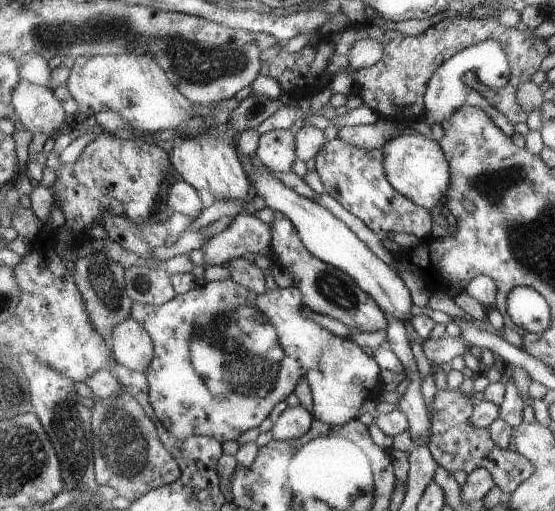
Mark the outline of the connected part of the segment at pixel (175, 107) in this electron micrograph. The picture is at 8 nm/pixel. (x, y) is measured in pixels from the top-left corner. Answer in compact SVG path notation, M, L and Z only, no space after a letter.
M135 53L124 55L85 55L71 63L71 76L67 83L70 96L82 110L82 117L93 116L107 109L122 115L130 125L156 135L161 130L176 130L194 115L192 102L174 87L164 68L153 55Z

